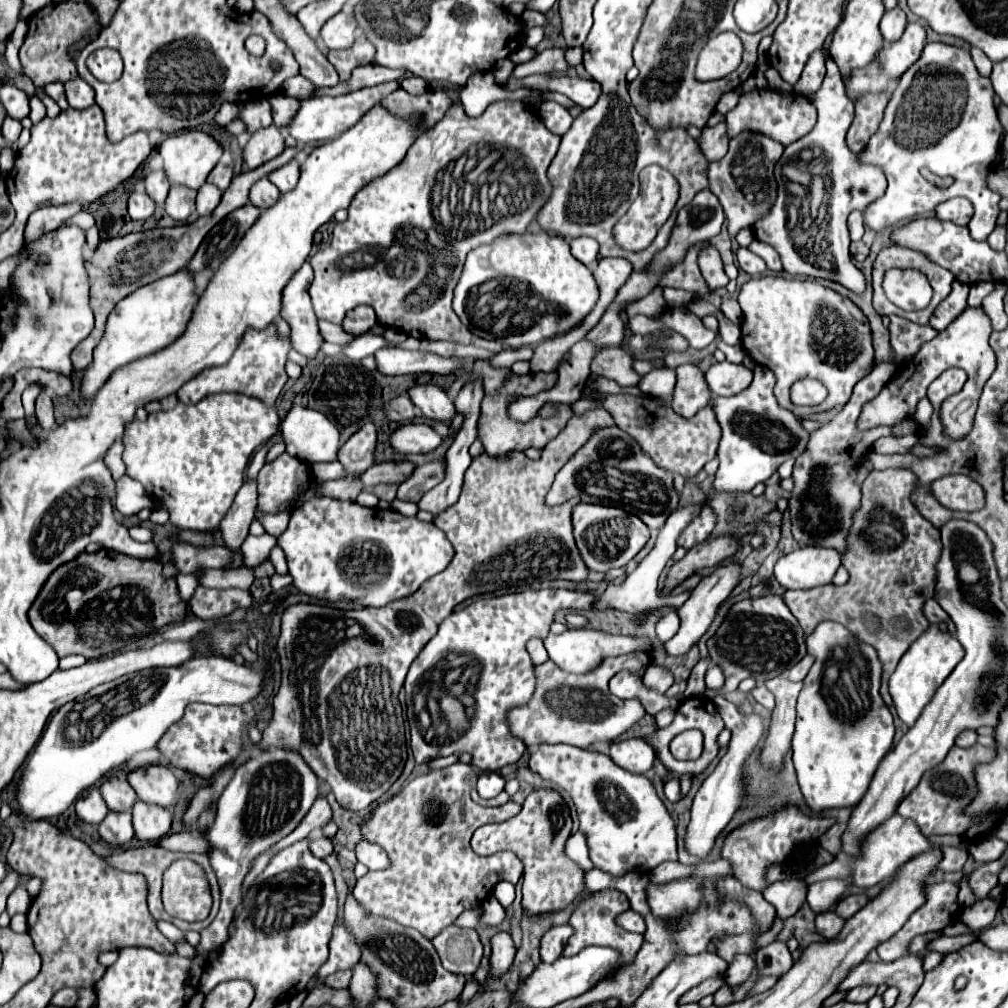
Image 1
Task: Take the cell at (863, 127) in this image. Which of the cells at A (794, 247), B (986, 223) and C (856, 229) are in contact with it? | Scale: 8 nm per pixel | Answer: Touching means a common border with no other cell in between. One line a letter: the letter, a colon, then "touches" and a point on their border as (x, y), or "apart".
A: touches (848, 130)
B: touches (877, 127)
C: apart

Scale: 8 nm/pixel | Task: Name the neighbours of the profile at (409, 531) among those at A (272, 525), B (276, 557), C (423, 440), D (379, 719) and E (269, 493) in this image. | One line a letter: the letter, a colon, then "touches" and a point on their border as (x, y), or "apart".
A: touches (287, 523)
B: touches (284, 557)
C: apart
D: touches (430, 576)
E: touches (302, 487)

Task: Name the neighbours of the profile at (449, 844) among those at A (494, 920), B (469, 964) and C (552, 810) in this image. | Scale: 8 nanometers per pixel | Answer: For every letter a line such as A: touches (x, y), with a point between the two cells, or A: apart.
A: touches (485, 900)
B: touches (441, 931)
C: touches (501, 849)

